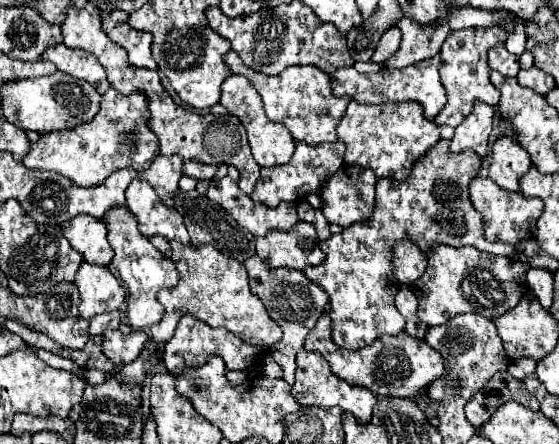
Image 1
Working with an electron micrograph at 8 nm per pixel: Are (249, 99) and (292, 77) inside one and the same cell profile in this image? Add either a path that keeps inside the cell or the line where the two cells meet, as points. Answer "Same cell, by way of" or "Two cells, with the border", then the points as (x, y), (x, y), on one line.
Two cells, with the border (231, 73), (243, 75), (248, 79), (254, 86), (254, 89), (260, 94), (266, 115), (272, 121), (285, 125), (290, 135), (297, 142)

